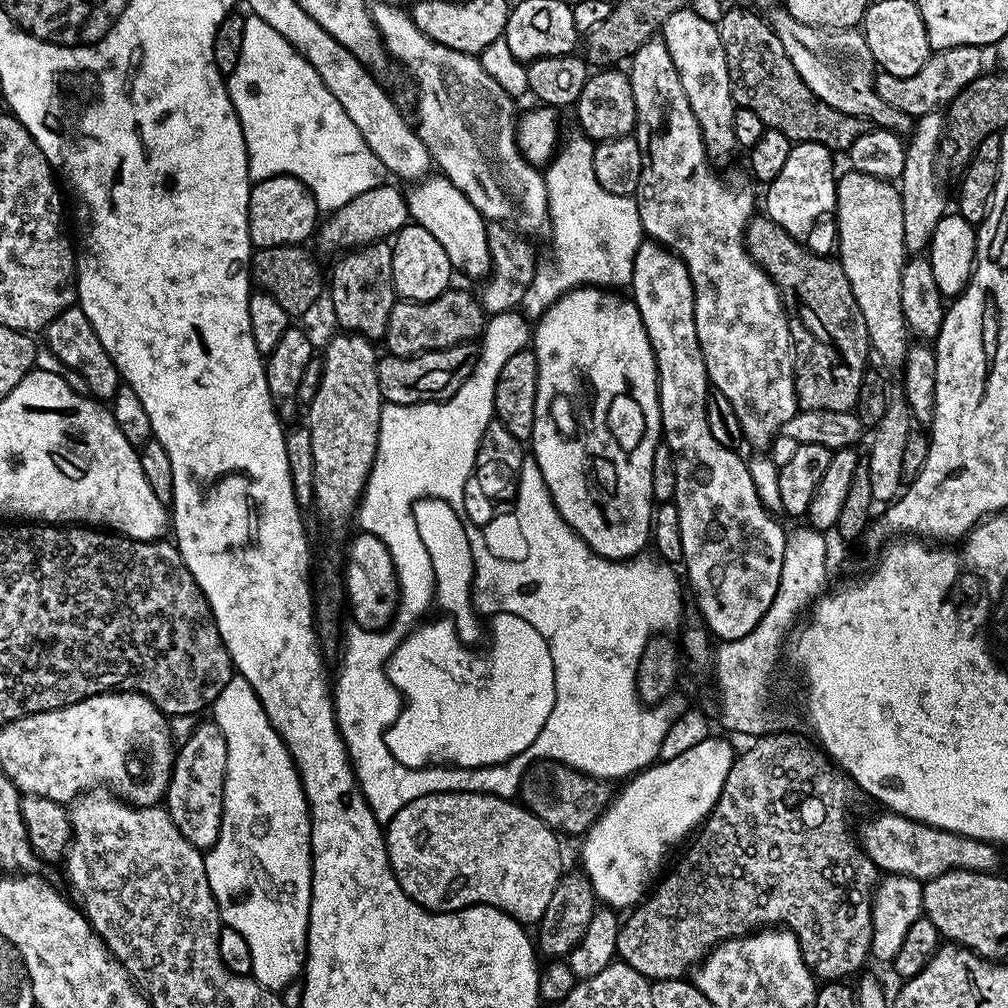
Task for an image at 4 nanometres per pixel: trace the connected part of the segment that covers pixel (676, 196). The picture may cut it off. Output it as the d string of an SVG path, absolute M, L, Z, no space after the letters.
M662 38L644 43L632 55L627 69L632 87L636 120L634 135L642 150L642 178L638 178L635 200L641 216L643 235L663 244L669 252L683 262L694 286L694 322L698 326L698 342L706 362L711 387L730 400L734 413L741 423L743 439L756 450L764 450L779 430L798 411L796 403L796 369L792 351L792 335L788 329L788 313L780 301L780 291L767 272L761 270L750 258L744 245L744 231L751 222L758 200L748 188L727 184L712 169L704 145L698 119L690 108L690 101L683 90L682 78L670 58L670 50Z

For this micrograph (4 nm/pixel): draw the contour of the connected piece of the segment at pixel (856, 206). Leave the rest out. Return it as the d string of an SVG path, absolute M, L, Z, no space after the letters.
M848 170L836 181L836 234L838 259L846 270L846 278L850 278L854 298L858 298L858 310L862 310L862 318L866 318L871 351L875 359L877 356L885 364L885 369L899 369L910 347L900 289L906 249L899 191L887 180Z

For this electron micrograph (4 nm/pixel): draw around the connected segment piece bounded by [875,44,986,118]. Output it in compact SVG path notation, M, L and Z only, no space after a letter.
M981 45L954 46L941 52L932 52L918 74L895 76L889 72L875 73L875 87L879 98L890 106L913 118L927 116L948 106L956 95L964 90L985 71L985 49Z

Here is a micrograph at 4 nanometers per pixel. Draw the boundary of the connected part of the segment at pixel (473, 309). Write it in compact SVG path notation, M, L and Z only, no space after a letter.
M456 286L449 287L443 292L439 292L432 300L405 300L397 299L395 306L390 310L390 322L386 322L386 334L382 341L383 347L394 356L417 356L423 352L437 352L446 350L450 346L467 344L475 341L484 331L486 323L486 313L481 301L471 296L468 292Z

